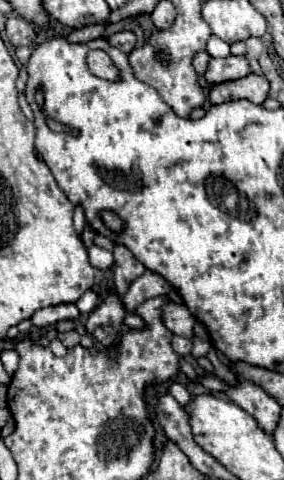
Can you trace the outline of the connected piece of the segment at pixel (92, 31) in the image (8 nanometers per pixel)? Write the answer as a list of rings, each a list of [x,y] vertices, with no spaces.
[[[96,24],[96,26],[86,26],[86,28],[82,28],[82,30],[74,30],[72,34],[68,34],[68,42],[90,42],[90,40],[94,40],[94,38],[98,38],[98,36],[102,36],[102,32],[104,32],[104,24]]]

